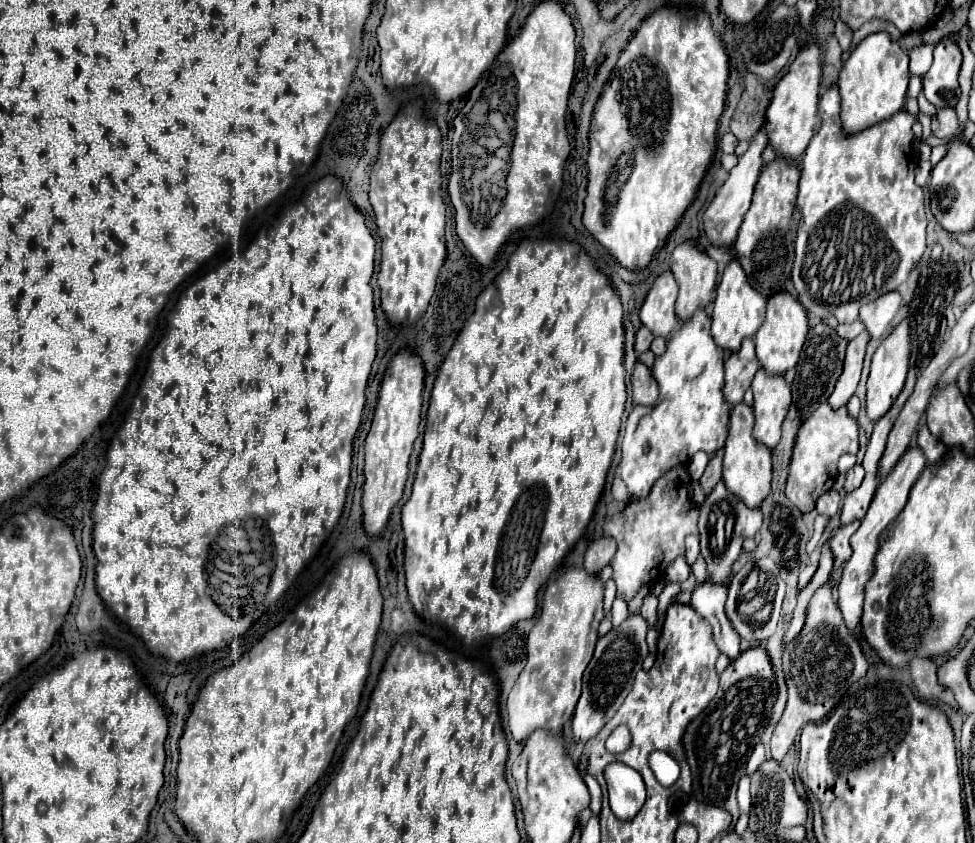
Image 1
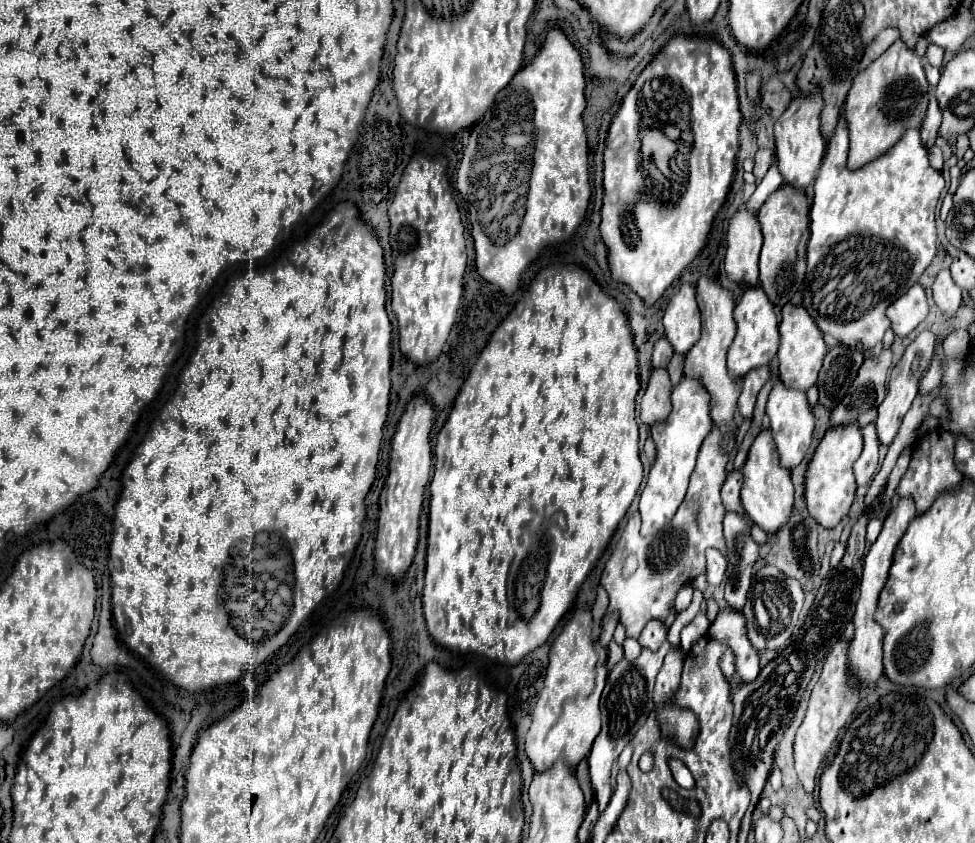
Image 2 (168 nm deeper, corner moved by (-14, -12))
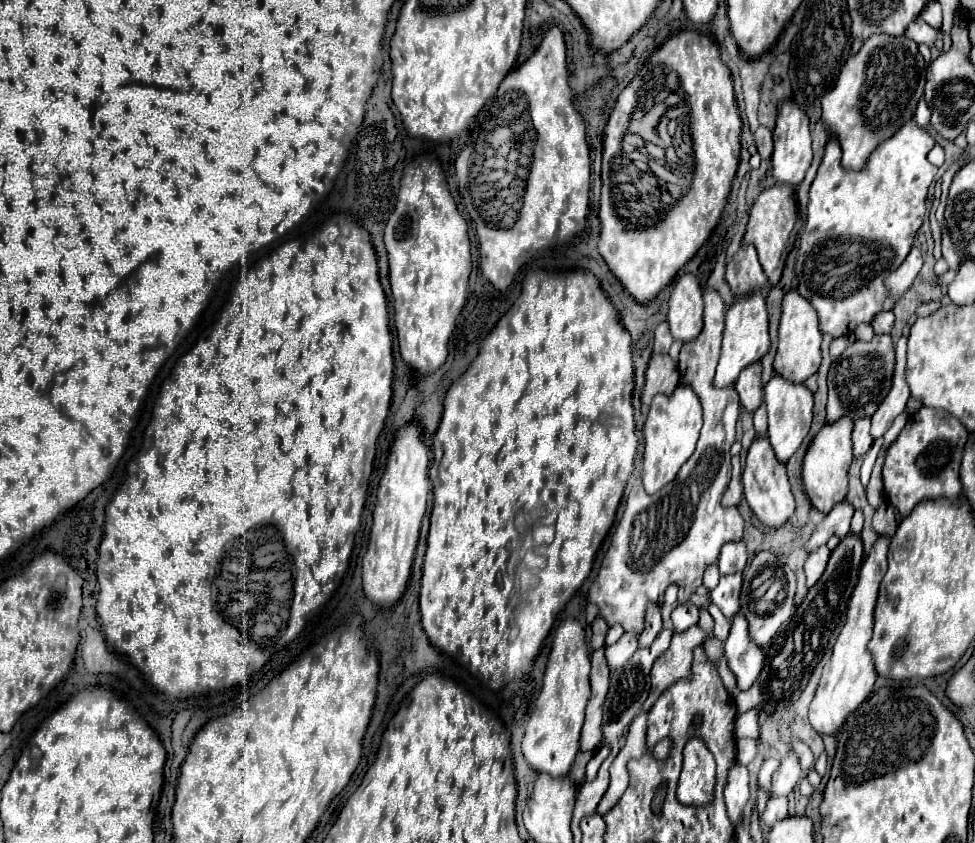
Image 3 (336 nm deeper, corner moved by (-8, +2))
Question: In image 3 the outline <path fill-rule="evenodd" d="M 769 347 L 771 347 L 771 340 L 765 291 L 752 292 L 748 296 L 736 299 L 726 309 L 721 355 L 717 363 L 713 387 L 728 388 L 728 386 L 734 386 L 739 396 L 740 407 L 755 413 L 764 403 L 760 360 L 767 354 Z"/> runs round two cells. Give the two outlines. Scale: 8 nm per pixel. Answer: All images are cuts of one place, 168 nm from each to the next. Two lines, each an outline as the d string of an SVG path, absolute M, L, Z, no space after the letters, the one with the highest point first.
M765 291L752 292L748 296L736 299L726 309L721 355L717 363L713 387L728 388L728 386L734 386L741 370L749 367L749 364L760 362L769 351L769 347L771 347L771 340Z
M755 362L755 364L749 364L749 367L743 368L734 388L739 396L740 407L755 413L764 403L761 363Z

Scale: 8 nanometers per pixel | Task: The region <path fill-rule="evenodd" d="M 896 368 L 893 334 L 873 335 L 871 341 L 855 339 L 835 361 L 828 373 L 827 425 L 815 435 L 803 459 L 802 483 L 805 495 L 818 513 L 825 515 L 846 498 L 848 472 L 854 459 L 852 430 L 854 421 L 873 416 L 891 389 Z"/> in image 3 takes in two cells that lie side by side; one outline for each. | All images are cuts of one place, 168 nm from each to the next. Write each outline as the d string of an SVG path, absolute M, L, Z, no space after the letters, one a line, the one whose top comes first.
M893 334L873 335L871 341L855 339L831 364L828 373L827 423L837 423L842 416L849 416L854 421L873 416L891 389L895 368L896 347Z
M849 416L834 424L823 426L815 435L803 459L802 483L805 495L818 513L825 515L833 509L833 505L846 498L848 493L848 472L854 459L852 454L852 430L854 420Z

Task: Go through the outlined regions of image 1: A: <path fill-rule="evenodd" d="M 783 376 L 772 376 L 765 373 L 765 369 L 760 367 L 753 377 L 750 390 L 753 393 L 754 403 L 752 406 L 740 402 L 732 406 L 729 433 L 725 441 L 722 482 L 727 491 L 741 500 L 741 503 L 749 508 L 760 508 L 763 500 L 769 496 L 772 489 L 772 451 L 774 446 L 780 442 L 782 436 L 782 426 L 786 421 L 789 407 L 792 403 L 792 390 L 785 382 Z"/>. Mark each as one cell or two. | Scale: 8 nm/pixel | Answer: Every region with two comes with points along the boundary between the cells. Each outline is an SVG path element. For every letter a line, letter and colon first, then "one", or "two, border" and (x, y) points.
A: two, border (752, 406), (752, 437), (772, 450)

